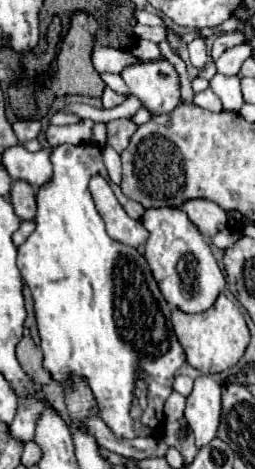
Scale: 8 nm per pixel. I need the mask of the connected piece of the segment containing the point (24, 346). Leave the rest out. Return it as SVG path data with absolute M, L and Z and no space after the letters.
M24 286L24 302L26 302L26 322L24 322L24 336L20 340L20 344L16 346L16 356L20 366L24 368L24 372L40 386L48 384L52 378L48 374L48 370L44 370L44 356L40 350L40 338L38 338L38 330L36 330L36 320L34 320L34 304L32 304L32 294L30 288Z

